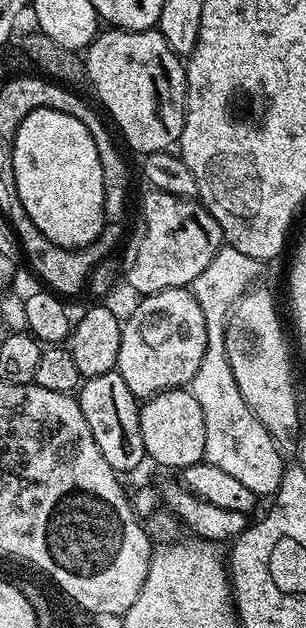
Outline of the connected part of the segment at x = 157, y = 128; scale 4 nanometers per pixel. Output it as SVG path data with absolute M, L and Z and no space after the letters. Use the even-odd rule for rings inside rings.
M102 29L89 43L83 57L88 85L93 85L98 100L105 105L104 113L113 117L112 125L121 129L126 144L138 156L160 154L180 143L185 123L185 66L167 40L163 40L160 30Z

